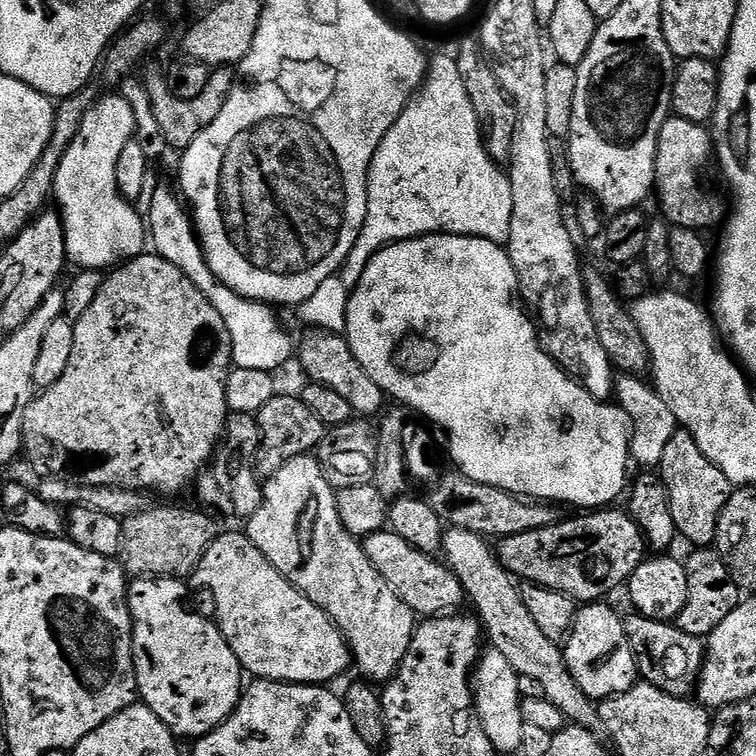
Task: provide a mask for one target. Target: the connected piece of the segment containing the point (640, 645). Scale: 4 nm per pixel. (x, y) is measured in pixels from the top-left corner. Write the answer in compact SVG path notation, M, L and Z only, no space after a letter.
M632 614L624 620L626 638L634 650L636 665L640 676L647 683L658 686L671 696L693 695L696 677L700 674L700 665L704 663L705 641L698 636L691 636L676 627L675 623L662 620L651 620L639 614Z

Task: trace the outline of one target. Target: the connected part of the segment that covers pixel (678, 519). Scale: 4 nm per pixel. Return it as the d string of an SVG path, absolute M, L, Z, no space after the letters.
M678 430L670 442L666 442L666 451L662 453L662 462L658 465L658 475L668 491L677 533L683 539L685 536L692 546L711 545L716 538L722 510L734 491L726 474L722 474L722 470L718 470L718 466L714 466L714 462L710 462L702 450L698 450L698 442L694 442L689 432Z

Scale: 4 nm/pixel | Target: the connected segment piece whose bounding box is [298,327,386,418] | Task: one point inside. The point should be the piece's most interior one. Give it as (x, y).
(326, 357)

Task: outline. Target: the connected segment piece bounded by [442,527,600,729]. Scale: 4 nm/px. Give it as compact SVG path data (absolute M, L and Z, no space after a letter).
M449 527L444 533L443 559L452 573L460 579L465 597L476 609L483 631L492 639L491 647L506 657L520 677L534 678L542 685L544 699L554 702L562 710L565 721L573 725L595 729L600 723L597 705L574 682L566 666L561 645L546 638L542 629L534 623L530 610L522 602L517 581L500 564L493 545L483 536L462 528Z

